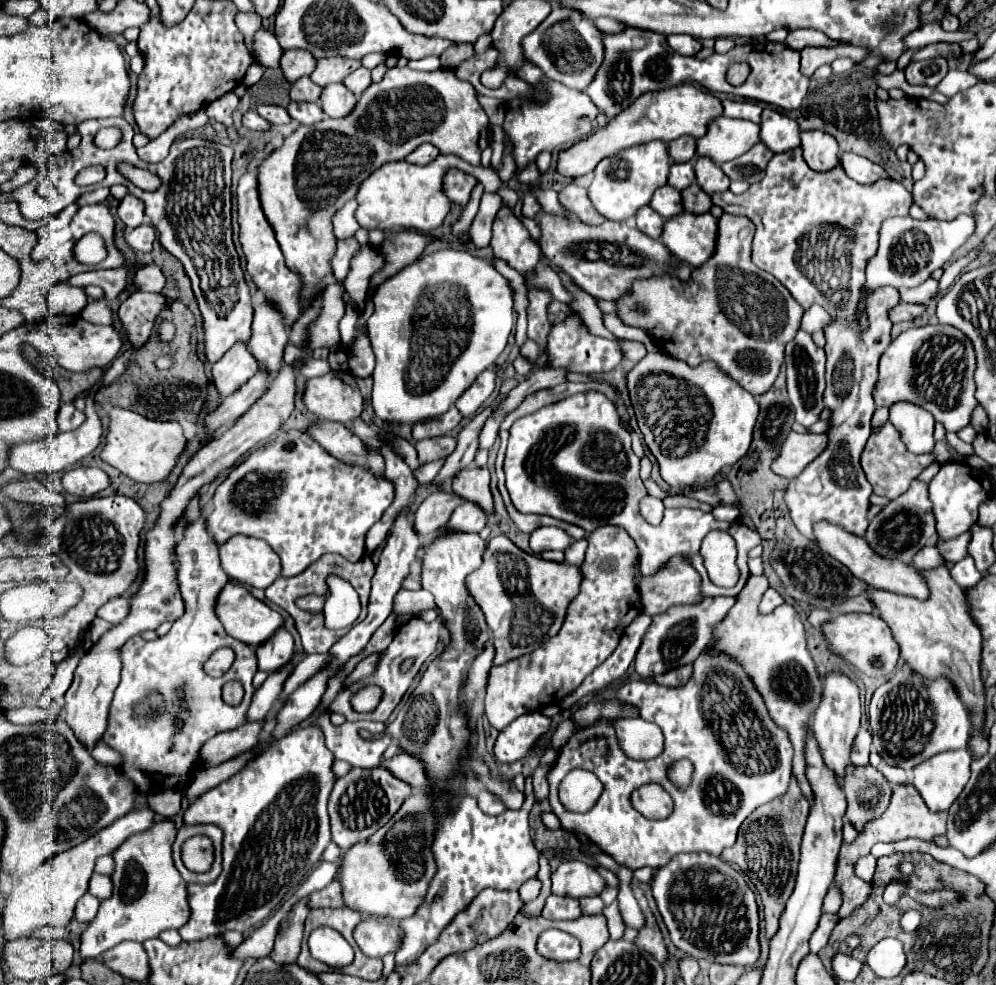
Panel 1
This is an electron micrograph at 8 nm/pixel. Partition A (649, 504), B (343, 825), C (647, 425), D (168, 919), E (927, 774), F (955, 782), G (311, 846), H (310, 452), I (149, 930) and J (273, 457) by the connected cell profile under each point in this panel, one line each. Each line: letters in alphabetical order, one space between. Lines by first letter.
A
B
C
D I
E F
G
H J

